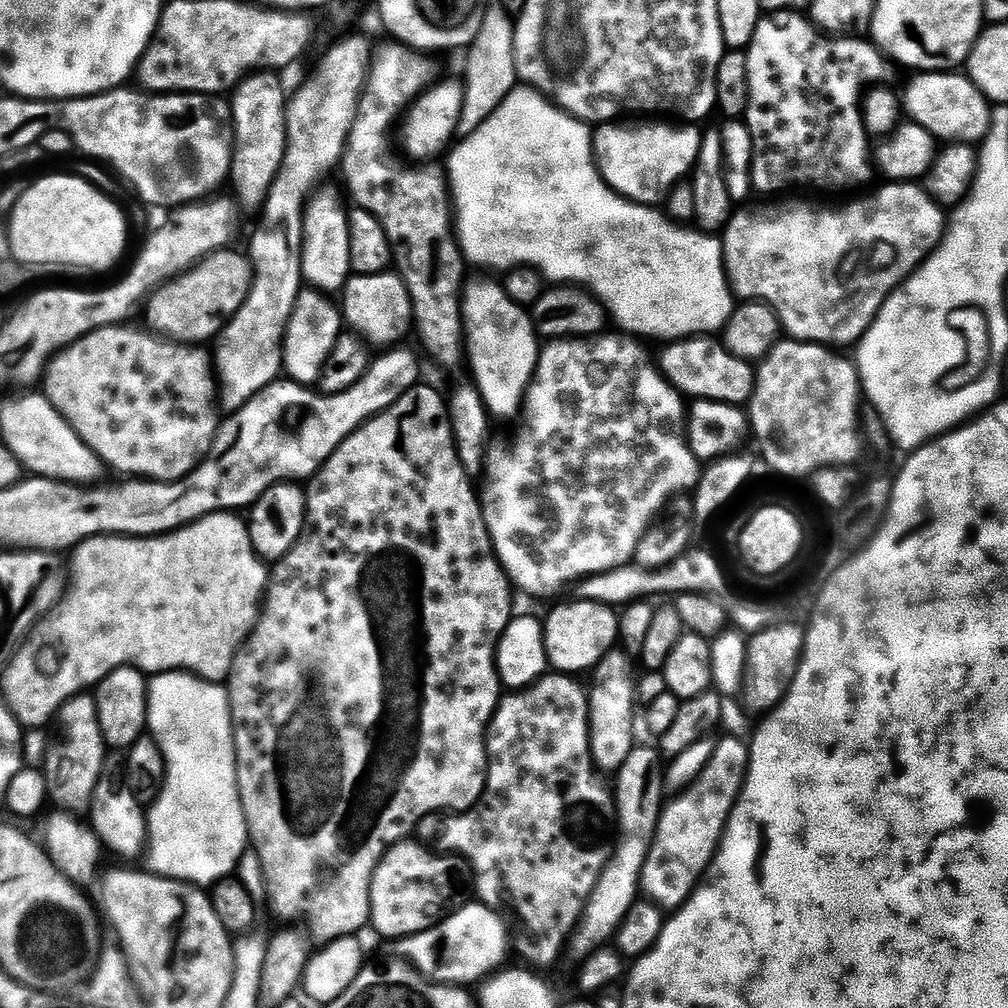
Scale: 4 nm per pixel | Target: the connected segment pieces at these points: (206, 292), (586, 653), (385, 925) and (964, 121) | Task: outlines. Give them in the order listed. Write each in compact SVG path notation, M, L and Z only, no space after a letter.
M232 251L213 252L175 280L161 284L148 297L148 324L157 337L189 346L200 346L205 343L203 340L219 337L224 325L244 305L252 289L251 259L243 251Z
M573 599L572 604L560 604L548 620L543 621L544 649L549 665L560 674L587 673L595 669L606 653L613 651L618 640L620 621L617 613L606 604L595 604L589 600Z
M409 838L389 848L374 870L370 886L371 931L385 936L389 942L430 930L444 919L449 910L461 903L460 896L470 892L470 865L467 860L455 854L431 852L414 841Z
M925 72L902 92L902 104L911 123L922 126L940 142L979 145L992 128L992 108L988 97L976 89L967 75Z

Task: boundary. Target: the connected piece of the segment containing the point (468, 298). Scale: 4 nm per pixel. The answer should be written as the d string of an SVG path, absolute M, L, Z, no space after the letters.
M476 280L471 284L472 281L462 292L466 364L468 360L472 367L471 379L493 417L512 416L515 412L517 415L528 383L536 373L541 337L536 335L529 309L514 302L506 294L503 283Z

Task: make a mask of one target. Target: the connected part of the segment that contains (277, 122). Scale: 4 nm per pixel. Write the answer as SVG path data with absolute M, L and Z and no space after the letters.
M257 70L236 85L230 96L234 123L234 147L230 184L236 187L239 207L253 214L263 209L270 186L286 154L286 92L284 84L272 70Z

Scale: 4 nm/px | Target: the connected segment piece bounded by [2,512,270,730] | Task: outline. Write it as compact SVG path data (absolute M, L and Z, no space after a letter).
M215 512L187 524L185 528L178 528L174 532L168 532L164 536L95 536L84 540L71 549L72 568L66 572L66 587L59 603L47 616L39 621L38 627L31 633L30 639L23 646L16 649L16 655L8 662L7 668L3 669L4 696L3 703L8 705L16 716L17 722L25 729L44 728L47 720L59 713L61 706L74 697L95 689L97 684L108 677L111 672L119 668L138 668L145 674L159 674L161 672L190 672L193 676L200 676L204 680L213 682L227 681L232 663L238 649L244 645L256 620L260 616L262 601L268 586L269 569L265 561L256 555L254 546L250 542L248 525L239 515L232 512Z

